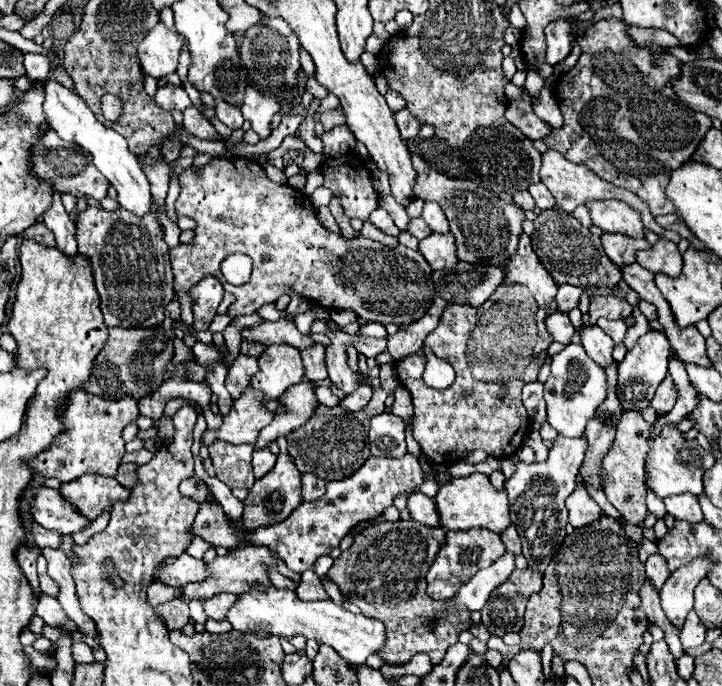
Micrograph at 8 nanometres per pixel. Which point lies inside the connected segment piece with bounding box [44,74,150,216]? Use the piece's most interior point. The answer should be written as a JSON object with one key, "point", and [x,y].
{"point":[67,114]}

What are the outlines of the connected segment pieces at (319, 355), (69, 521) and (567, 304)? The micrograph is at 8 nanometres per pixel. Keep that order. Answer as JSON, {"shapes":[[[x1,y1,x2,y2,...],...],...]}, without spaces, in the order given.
{"shapes":[[[314,344,310,348,300,350,304,368,306,368,306,378,308,380,324,380,328,378,328,366,326,366,326,346]],[[46,486,38,488,30,500,30,514,40,526,60,534,80,532,88,524,84,516,70,514,70,506,60,498,58,490,46,490]],[[570,284,558,286,558,294,556,294,558,312,568,314,572,308,576,308,580,294,582,294,582,288,578,288,578,286,570,286]]]}

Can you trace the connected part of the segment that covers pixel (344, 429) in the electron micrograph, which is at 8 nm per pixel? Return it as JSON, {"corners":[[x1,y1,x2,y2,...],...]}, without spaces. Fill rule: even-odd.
{"corners":[[394,362,382,364,380,366,380,386,374,388,372,400,358,412,350,412,344,410,340,406,328,408,328,406,320,406,314,414,314,418,310,418,304,426,292,430,286,440,288,440,288,454,292,456,296,468,304,474,316,474,324,480,340,480,346,478,350,474,354,474,362,464,364,458,368,458,370,450,368,450,368,424,370,418,384,412,384,400,394,392,394,388,398,386,398,378,394,372]]}

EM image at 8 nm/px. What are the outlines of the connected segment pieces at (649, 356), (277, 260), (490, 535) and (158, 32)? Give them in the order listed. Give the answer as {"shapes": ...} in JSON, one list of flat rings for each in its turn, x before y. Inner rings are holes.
{"shapes":[[[650,330,644,336,640,336,636,346,626,354,626,358,616,364,616,372,618,372,616,396,618,396,624,410,644,410,650,404,654,390,658,388,658,384,668,374,668,354,670,354,670,350,672,348,668,344,666,334,658,332,658,330]],[[238,156,212,158,202,168,194,168,194,166,186,168,180,174,180,196,174,208,178,216,188,216,196,220,194,240,190,244,178,244,176,248,170,248,174,290,190,292,192,282,200,282,208,274,214,276,224,284,224,290,234,294,236,298,226,312,230,318,258,312,264,304,276,302,282,294,300,294,308,298,312,304,322,306,326,310,350,308,368,322,412,324,428,312,434,300,432,268,418,250,410,250,406,246,390,248,362,236,354,240,346,240,342,234,334,234,326,230,318,222,314,206,306,194,290,188,288,184,276,184,268,180,264,168,254,160,238,158],[234,252,242,252,250,256,254,264,250,282,242,286,228,284,220,272,220,262]],[[468,530,468,532,448,532,446,544,440,548,440,554,436,554,436,560,432,562,426,582,428,582,428,596,434,600,448,600,452,598,460,586,470,580,478,570,488,568,494,564,502,554,506,552,500,534,492,530]],[[158,22,138,44,137,53,142,70,154,78,164,78,176,72,178,56,184,46,184,38]]]}

